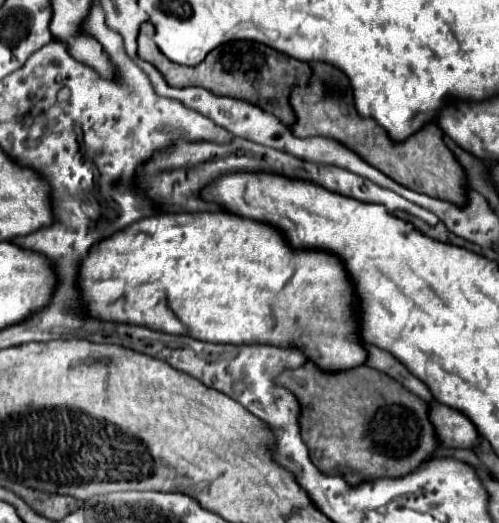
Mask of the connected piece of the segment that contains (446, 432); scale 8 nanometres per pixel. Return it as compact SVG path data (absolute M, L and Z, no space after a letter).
M431 402L433 406L433 424L437 426L437 434L441 434L441 444L445 448L471 448L477 442L477 428L469 418L445 404Z

